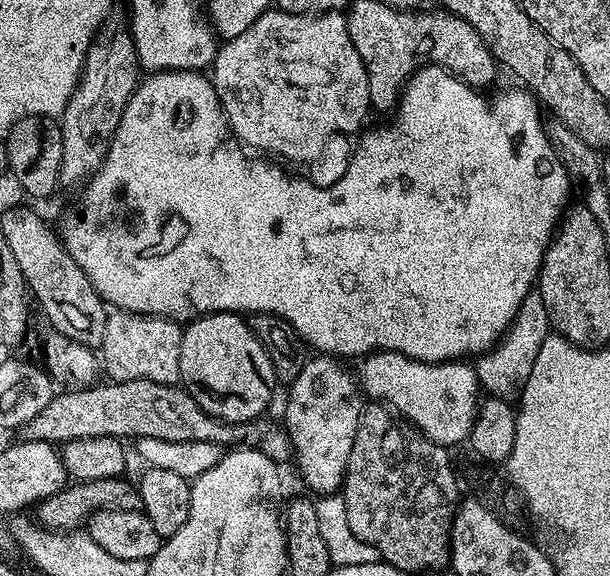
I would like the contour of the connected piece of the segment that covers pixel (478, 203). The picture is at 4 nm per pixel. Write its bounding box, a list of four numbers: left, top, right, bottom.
[60,65,572,363]

